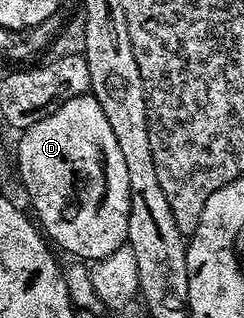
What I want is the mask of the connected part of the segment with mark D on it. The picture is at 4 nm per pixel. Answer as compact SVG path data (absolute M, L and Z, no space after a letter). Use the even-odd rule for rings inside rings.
M90 93L83 94L61 104L49 116L22 131L18 138L19 178L27 189L27 198L35 209L34 217L42 233L56 247L59 245L61 249L68 250L75 254L71 256L79 260L98 260L124 246L129 220L129 171L125 168L125 156L121 156L121 147L113 136L113 128L109 128L109 120L105 120L105 112L101 112L101 104L97 104ZM95 174L97 178L107 180L107 186L101 186L103 182L97 182L97 192L103 190L103 198L95 198Z

